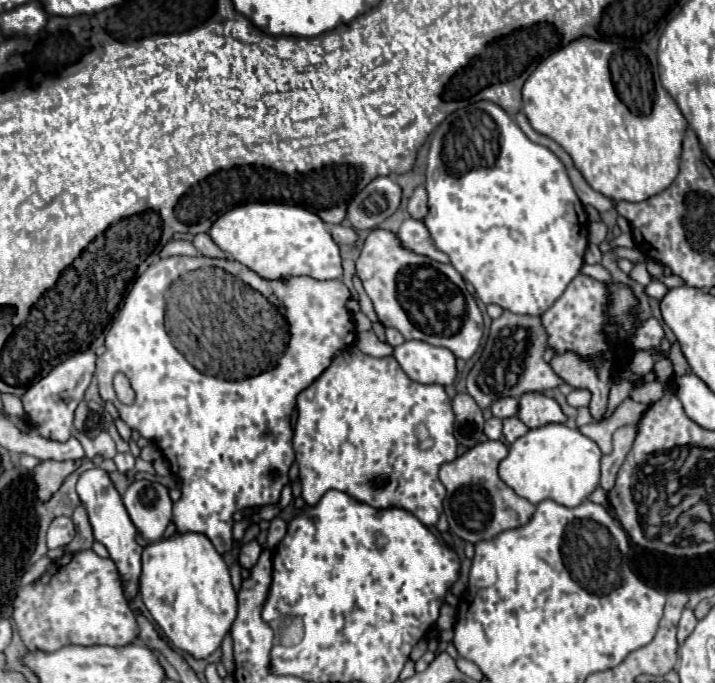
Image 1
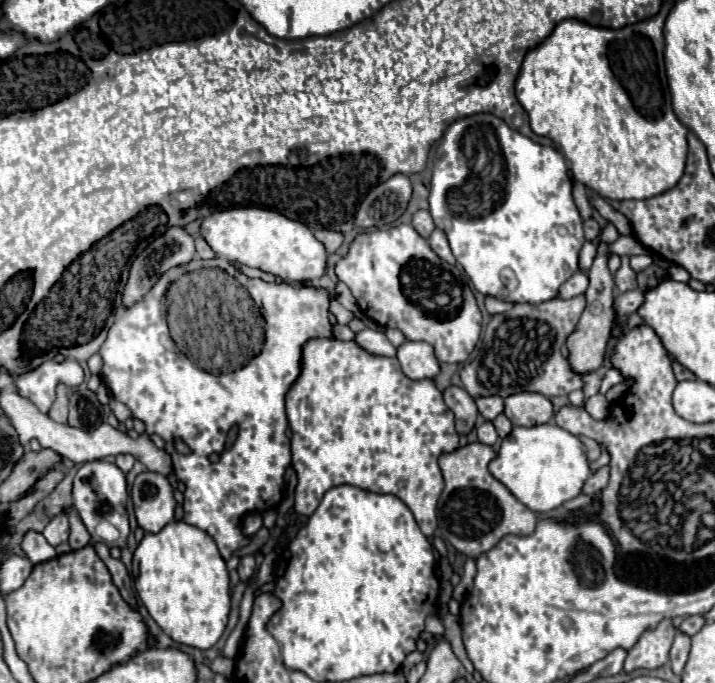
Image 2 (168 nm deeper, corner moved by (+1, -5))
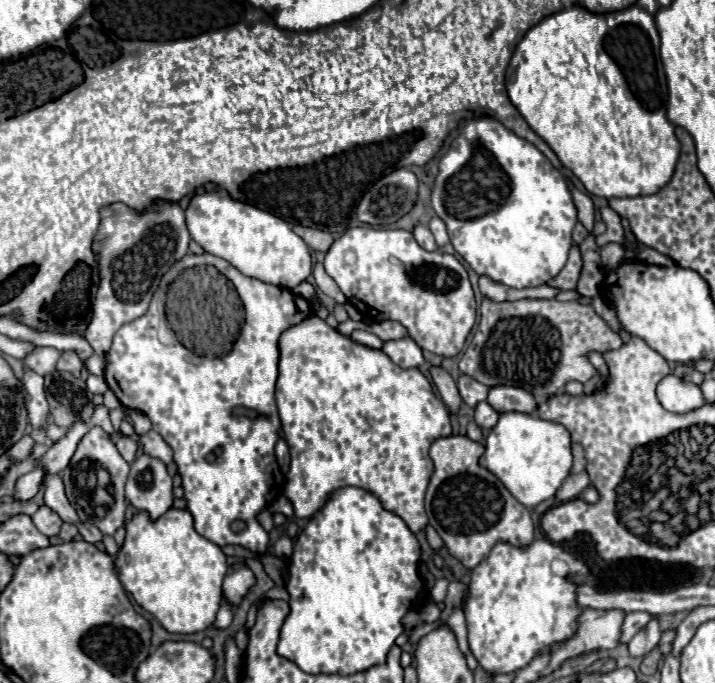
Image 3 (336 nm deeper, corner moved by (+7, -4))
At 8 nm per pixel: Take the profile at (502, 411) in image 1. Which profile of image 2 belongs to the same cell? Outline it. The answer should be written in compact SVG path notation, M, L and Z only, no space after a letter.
M480 396L476 402L478 412L486 418L486 420L494 420L498 414L502 414L504 410L504 400L500 396Z

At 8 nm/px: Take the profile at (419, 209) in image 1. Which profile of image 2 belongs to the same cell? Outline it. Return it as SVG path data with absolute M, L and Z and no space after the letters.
M418 210L412 218L412 226L416 228L416 232L422 236L422 238L430 238L430 232L436 228L434 222L432 222L432 216L428 210Z

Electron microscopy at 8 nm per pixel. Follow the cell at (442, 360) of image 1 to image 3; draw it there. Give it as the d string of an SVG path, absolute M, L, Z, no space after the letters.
M408 337L384 343L382 351L402 369L420 367L424 363L424 355L422 355L420 347L416 343L412 343L412 339L408 339Z

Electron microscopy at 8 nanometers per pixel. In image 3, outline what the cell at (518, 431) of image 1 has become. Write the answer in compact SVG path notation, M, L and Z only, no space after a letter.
M486 401L478 403L476 409L474 409L474 421L476 421L476 425L482 427L482 429L486 429L486 431L490 431L498 423L498 417L500 415Z

